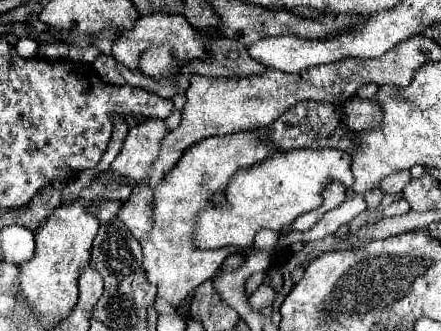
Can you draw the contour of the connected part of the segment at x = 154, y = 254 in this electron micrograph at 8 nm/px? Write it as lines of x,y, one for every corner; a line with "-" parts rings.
241,131
225,137
209,137
193,147
189,147
179,163
163,177
163,181
155,187
153,199
153,229
147,239
139,241
143,249
143,271
147,281
157,285
157,295
177,307
191,291
195,291
203,281
211,279
221,263
237,253
235,247
205,251
193,249
191,231
197,213
209,205
213,193
223,191
227,187
229,177
243,167
251,167
265,157
269,157
275,147
269,141
259,137
259,131

